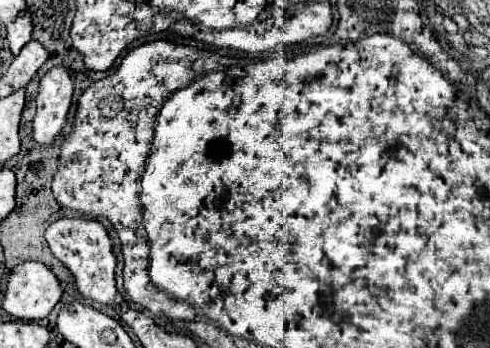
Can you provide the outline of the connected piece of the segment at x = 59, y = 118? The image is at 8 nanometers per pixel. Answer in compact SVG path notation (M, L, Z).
M63 65L49 69L41 81L35 97L37 113L33 117L33 139L43 145L51 145L61 133L71 107L73 81Z

